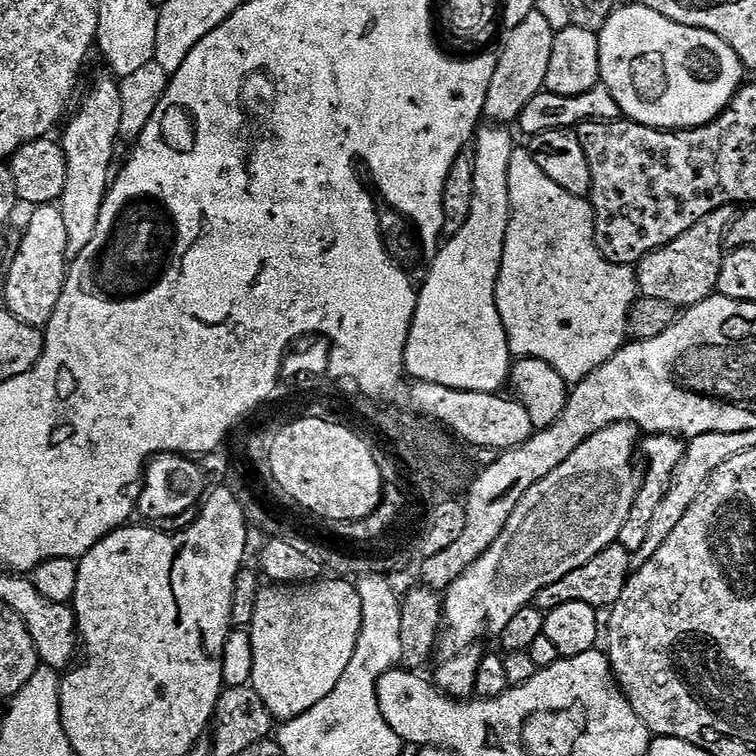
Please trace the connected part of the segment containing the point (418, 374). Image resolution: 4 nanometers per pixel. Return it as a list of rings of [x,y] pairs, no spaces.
[[[484,126],[474,137],[474,202],[470,202],[470,218],[458,234],[448,236],[429,267],[416,313],[410,326],[410,334],[404,351],[404,366],[413,381],[425,380],[438,386],[450,386],[454,390],[478,390],[499,393],[504,383],[509,383],[514,363],[508,349],[506,330],[496,305],[496,283],[502,266],[504,243],[510,222],[510,158],[514,141],[507,127]]]

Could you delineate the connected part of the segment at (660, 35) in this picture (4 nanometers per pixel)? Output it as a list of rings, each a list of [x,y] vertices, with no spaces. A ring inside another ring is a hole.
[[[628,2],[625,8],[624,5],[617,7],[603,28],[599,29],[598,35],[600,37],[600,79],[603,87],[608,88],[610,94],[614,94],[614,102],[618,102],[621,113],[627,119],[633,120],[635,124],[644,124],[647,128],[665,130],[700,128],[716,119],[728,107],[728,103],[736,97],[736,91],[741,88],[746,80],[744,63],[738,58],[738,54],[734,54],[734,50],[730,46],[726,46],[726,42],[722,42],[722,38],[718,38],[718,34],[710,34],[706,30],[694,26],[682,26],[678,22],[674,22],[646,6],[638,6],[634,2]]]

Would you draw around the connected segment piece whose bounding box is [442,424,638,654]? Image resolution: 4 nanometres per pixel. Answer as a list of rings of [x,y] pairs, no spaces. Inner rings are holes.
[[[612,424],[598,434],[586,438],[562,466],[555,468],[546,478],[534,482],[530,490],[518,502],[514,514],[506,522],[502,534],[471,564],[455,582],[443,593],[444,614],[442,617],[442,644],[451,653],[463,652],[475,645],[476,640],[484,636],[484,628],[492,634],[506,630],[510,618],[518,614],[518,610],[529,607],[536,595],[550,582],[558,582],[558,578],[566,578],[570,570],[578,570],[578,566],[586,566],[594,554],[606,550],[617,543],[620,531],[630,514],[630,506],[634,506],[638,487],[638,468],[632,465],[632,455],[638,452],[638,429],[635,424]]]

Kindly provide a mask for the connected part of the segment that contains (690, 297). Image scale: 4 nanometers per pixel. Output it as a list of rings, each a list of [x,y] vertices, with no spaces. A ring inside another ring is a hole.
[[[737,205],[722,206],[714,210],[714,214],[706,214],[702,222],[694,222],[686,234],[678,234],[678,238],[674,238],[674,242],[665,248],[646,254],[646,258],[635,265],[641,293],[650,298],[662,298],[662,302],[670,302],[678,310],[690,308],[713,295],[717,291],[716,283],[726,255],[724,236],[736,221],[737,215]]]

